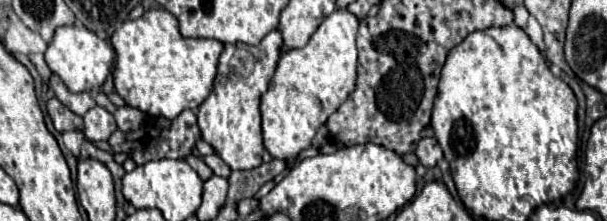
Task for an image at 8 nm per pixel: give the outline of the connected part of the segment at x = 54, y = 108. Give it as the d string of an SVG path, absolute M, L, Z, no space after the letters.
M51 98L47 102L47 112L53 120L53 126L57 128L57 132L65 132L65 130L81 130L83 128L83 120L79 116L75 116L67 106L63 106L57 98Z

